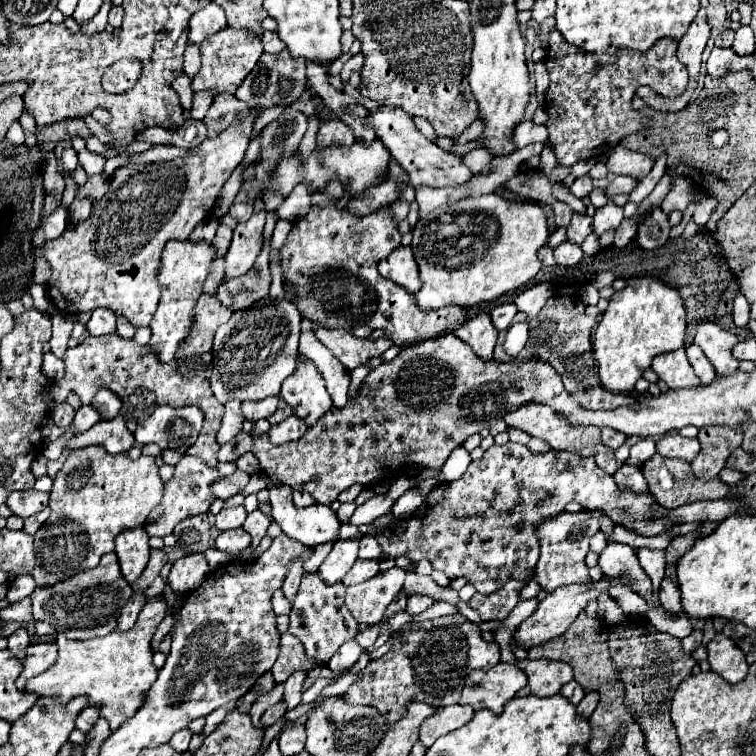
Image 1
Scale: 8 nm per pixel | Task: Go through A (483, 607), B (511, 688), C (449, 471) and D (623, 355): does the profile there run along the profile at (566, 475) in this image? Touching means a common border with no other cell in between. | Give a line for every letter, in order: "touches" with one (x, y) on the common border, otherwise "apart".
A: touches (504, 583)
B: apart
C: touches (459, 477)
D: apart

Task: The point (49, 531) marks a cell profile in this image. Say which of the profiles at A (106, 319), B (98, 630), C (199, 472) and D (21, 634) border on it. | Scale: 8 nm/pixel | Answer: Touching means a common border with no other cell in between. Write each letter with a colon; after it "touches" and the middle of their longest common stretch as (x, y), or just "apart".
A: apart
B: touches (76, 574)
C: touches (155, 506)
D: apart

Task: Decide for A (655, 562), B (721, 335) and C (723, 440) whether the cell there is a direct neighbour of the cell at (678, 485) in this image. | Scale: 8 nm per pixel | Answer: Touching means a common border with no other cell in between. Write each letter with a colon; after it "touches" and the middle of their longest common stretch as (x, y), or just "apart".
A: apart
B: apart
C: touches (700, 478)

